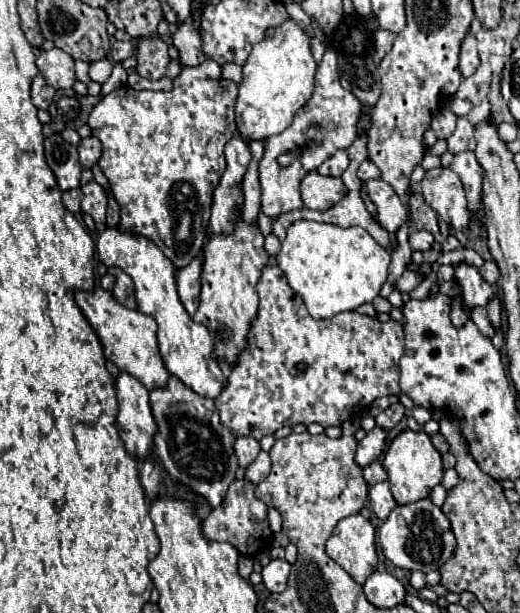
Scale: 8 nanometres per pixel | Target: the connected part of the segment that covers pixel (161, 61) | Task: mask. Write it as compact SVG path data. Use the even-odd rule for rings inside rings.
M144 37L136 43L136 73L146 79L160 79L166 73L166 67L170 63L168 45L158 37Z

